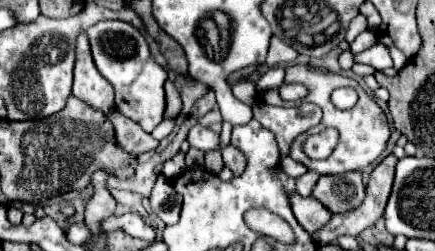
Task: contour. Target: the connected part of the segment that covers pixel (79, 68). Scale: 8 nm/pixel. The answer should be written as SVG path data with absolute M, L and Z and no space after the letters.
M82 32L76 40L76 64L74 64L72 96L76 96L78 100L84 100L92 108L100 108L100 112L106 112L106 114L112 112L112 108L114 108L114 88L94 68L86 32Z

